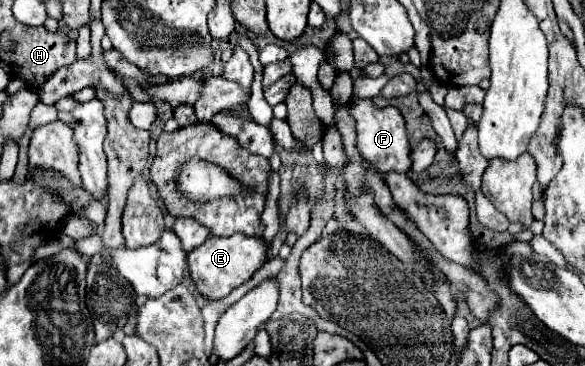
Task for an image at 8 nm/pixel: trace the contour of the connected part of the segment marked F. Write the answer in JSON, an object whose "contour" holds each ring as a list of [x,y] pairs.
{"contour":[[[353,99],[349,103],[349,113],[351,117],[355,117],[357,125],[357,149],[373,169],[377,169],[383,175],[391,171],[407,173],[411,169],[411,145],[405,135],[405,121],[399,109],[395,107],[377,109],[371,103],[371,99]]]}

